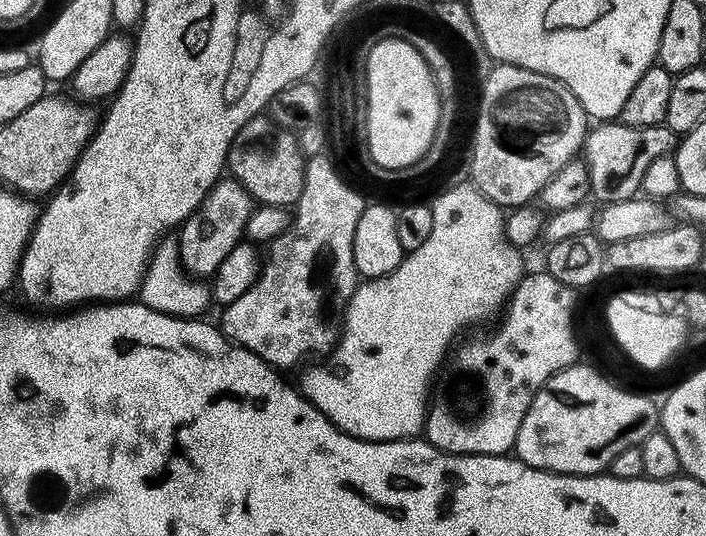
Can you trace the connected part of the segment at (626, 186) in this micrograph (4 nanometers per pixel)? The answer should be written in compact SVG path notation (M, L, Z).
M621 122L597 123L585 136L582 149L591 195L597 196L601 205L633 199L641 191L642 174L646 174L650 162L673 155L677 147L677 133L669 130L665 123L638 126Z

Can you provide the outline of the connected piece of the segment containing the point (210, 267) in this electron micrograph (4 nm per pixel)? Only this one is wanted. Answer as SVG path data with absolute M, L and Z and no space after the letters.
M221 178L208 193L200 207L179 225L178 247L180 262L193 277L215 277L218 266L234 246L245 239L248 219L252 216L254 201L250 193L235 178Z

